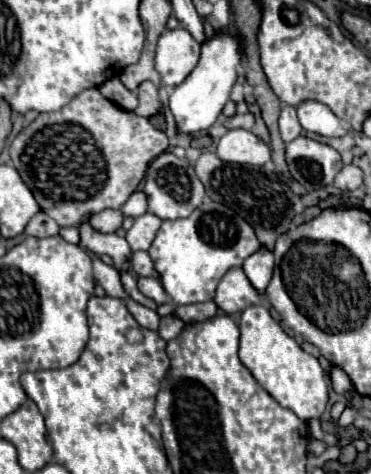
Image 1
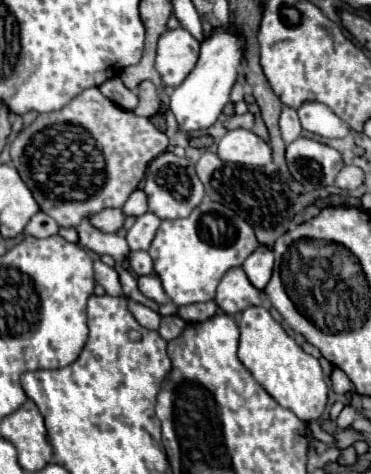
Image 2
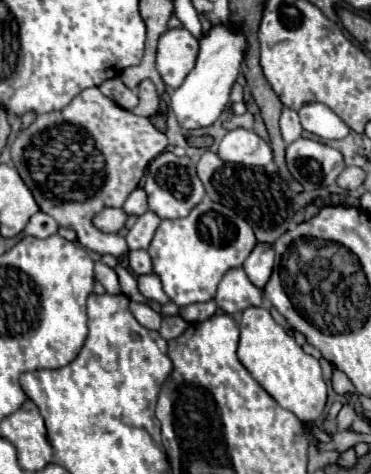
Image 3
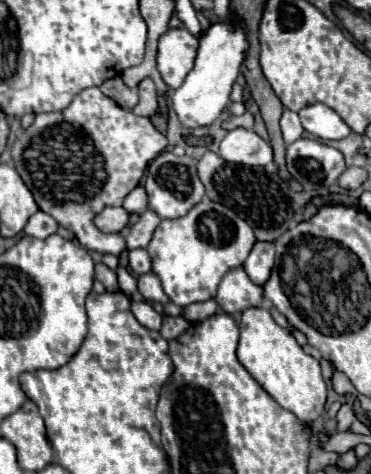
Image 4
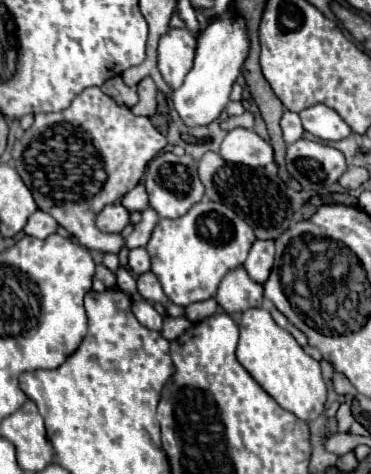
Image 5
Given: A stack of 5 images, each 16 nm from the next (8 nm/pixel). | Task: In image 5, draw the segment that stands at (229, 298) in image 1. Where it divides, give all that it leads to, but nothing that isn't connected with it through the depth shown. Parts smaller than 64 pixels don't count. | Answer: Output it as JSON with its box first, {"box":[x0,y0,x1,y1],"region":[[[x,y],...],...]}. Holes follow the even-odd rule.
{"box":[216,266,264,314],"region":[[[242,266],[234,268],[232,272],[228,272],[228,276],[224,276],[216,294],[216,302],[228,314],[244,312],[248,308],[258,308],[262,306],[262,298],[264,298],[264,288],[254,280],[250,280],[250,276]]]}

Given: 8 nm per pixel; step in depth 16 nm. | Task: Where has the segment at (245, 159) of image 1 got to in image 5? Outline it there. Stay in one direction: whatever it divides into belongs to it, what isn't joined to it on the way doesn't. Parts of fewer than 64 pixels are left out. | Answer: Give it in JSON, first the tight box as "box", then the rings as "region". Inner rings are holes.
{"box":[220,128,272,166],"region":[[[234,128],[220,144],[220,156],[234,164],[266,166],[272,162],[272,146],[254,130]]]}

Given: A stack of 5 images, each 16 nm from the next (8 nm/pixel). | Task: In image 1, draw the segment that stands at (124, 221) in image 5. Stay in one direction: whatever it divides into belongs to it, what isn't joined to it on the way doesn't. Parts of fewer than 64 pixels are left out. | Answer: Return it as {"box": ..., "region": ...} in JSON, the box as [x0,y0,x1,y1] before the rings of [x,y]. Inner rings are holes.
{"box":[90,210,122,232],"region":[[[102,210],[90,218],[90,226],[98,232],[116,232],[122,226],[122,212],[120,210]]]}

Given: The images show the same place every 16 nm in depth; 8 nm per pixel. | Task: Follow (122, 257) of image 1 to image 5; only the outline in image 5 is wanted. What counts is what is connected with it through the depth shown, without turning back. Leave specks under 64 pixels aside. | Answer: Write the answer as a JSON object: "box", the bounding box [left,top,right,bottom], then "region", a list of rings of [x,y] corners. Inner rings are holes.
{"box":[12,88,168,254],"region":[[[86,88],[72,100],[72,104],[62,112],[52,114],[36,114],[34,124],[24,130],[24,134],[14,142],[12,160],[14,168],[34,194],[38,208],[50,214],[60,226],[74,234],[74,238],[88,250],[112,252],[118,254],[124,248],[124,238],[120,234],[102,234],[94,218],[108,204],[122,204],[122,198],[140,182],[146,164],[164,150],[168,144],[166,136],[162,136],[146,116],[136,116],[126,106],[118,106],[110,96],[106,96],[100,88]]]}

